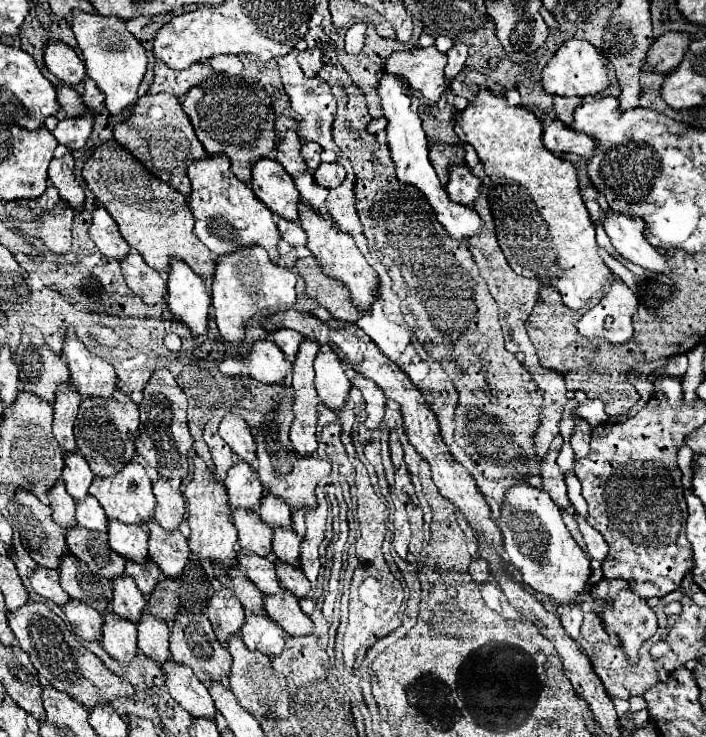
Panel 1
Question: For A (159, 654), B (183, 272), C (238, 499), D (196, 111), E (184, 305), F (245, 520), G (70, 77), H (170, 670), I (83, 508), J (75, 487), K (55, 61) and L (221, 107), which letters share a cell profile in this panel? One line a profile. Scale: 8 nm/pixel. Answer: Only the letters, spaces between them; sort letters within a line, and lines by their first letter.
A
B E
C
D L
F
G K
H
I
J

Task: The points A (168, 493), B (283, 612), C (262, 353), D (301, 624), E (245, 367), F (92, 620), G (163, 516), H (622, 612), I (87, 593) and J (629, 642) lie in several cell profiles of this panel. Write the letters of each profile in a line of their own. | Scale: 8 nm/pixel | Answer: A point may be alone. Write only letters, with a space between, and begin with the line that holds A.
A G
B D
C E
F
H J
I

